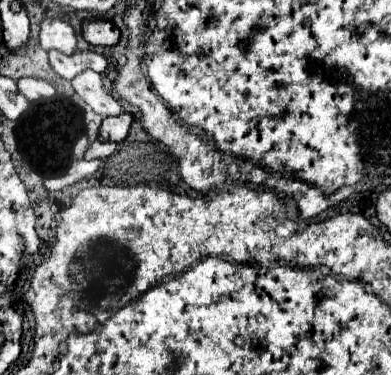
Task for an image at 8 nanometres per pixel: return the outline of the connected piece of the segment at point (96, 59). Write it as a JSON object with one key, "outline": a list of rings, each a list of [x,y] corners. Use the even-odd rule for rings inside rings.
{"outline":[[[51,50],[49,62],[51,62],[51,68],[65,80],[73,80],[77,74],[81,74],[87,68],[99,74],[103,74],[107,68],[107,58],[91,50],[79,50],[79,52],[73,52],[71,56]]]}

